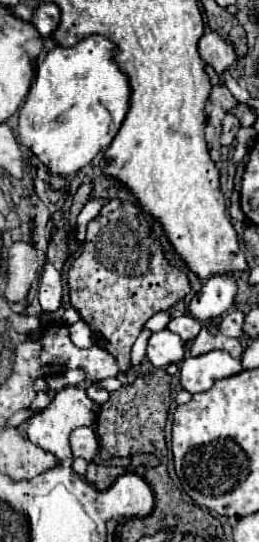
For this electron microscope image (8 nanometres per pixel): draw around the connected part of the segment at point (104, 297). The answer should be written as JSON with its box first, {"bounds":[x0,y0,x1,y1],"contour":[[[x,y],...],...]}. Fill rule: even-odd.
{"bounds":[68,200,192,374],"contour":[[[110,200],[108,204],[104,204],[100,214],[88,224],[84,250],[68,270],[68,288],[72,308],[78,310],[80,318],[92,330],[92,342],[106,348],[116,358],[122,374],[130,372],[130,352],[138,334],[144,330],[146,320],[160,310],[172,308],[192,290],[188,276],[166,260],[160,242],[152,238],[146,214],[132,202],[122,200]]]}

